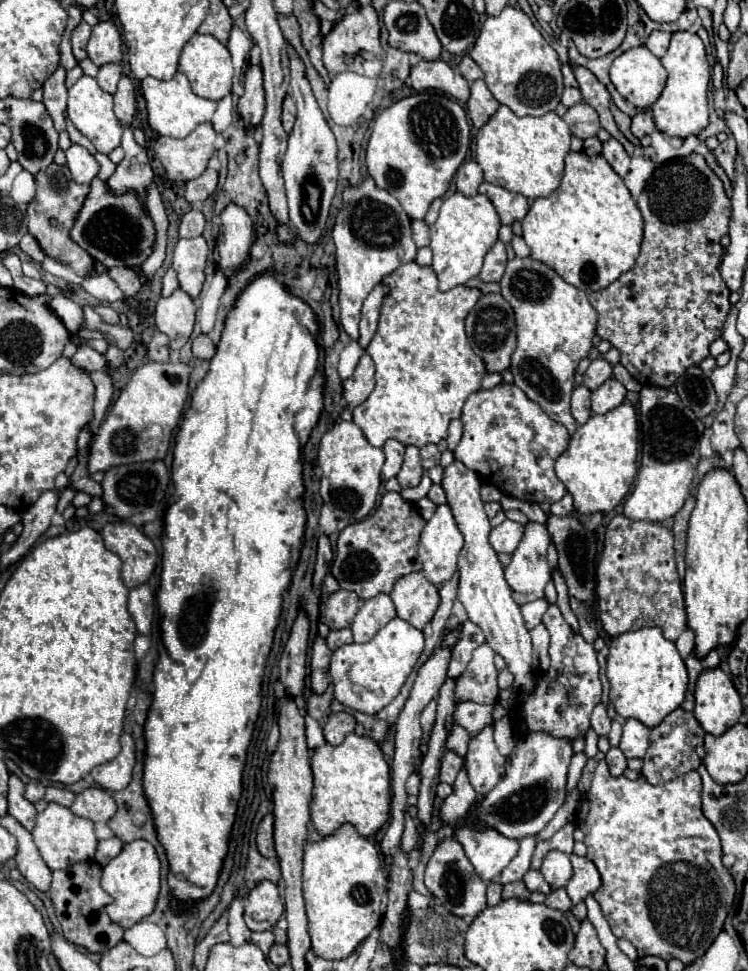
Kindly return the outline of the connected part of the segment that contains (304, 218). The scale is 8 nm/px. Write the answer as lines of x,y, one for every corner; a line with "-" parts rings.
289,48
291,58
291,94
297,104
297,120
293,126
293,132
289,134
289,148
285,152
281,172
285,178
285,190
287,190
287,202
289,202
289,218
291,226
305,244
317,244
323,236
329,206
337,190
337,146
335,136
331,128
327,126
313,94
309,88
309,82
305,78
303,62
297,58
293,48

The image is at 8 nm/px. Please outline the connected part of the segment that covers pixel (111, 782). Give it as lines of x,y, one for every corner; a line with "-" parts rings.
121,734
121,752
101,766
95,766
91,770
93,780
105,788
105,790
123,790
129,780
135,766
135,744
129,734

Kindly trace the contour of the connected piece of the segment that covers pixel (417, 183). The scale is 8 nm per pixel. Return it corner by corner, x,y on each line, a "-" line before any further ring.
419,92
413,96
407,96
393,106
385,108
373,124
373,132
367,146
367,170
375,178
377,186
389,190
405,208
405,212
411,218
423,220
423,216
429,210
429,204
435,198
443,198
453,174
461,166
461,162
467,156
469,150
469,120
463,110
463,106
449,98
435,92

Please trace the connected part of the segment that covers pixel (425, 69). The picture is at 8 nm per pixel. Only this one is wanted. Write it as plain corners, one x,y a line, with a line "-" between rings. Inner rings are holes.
421,60
415,68
411,68
411,86
415,90
441,90
459,102
467,102
469,98
469,82
443,60

